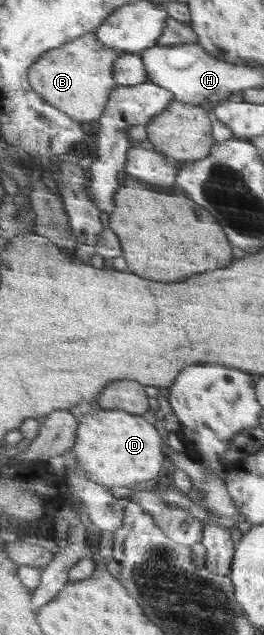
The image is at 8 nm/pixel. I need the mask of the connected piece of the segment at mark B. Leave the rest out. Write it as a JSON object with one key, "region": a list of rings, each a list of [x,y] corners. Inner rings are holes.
{"region":[[[91,32],[47,52],[30,69],[31,85],[43,94],[50,105],[65,111],[75,120],[88,125],[95,120],[102,120],[110,105],[110,100],[118,83],[115,79],[115,63],[126,52],[111,48],[99,40],[97,32]]]}

